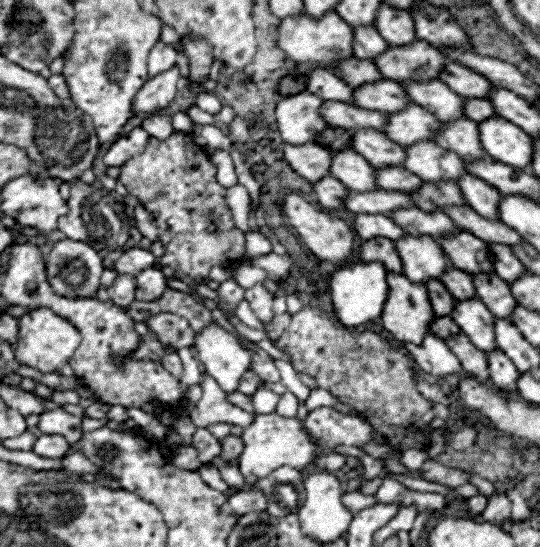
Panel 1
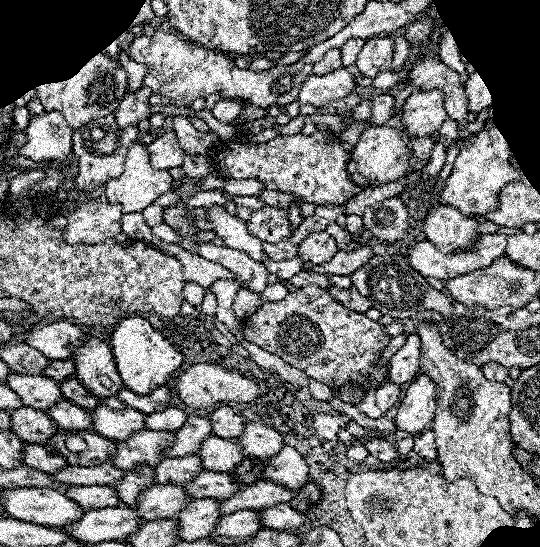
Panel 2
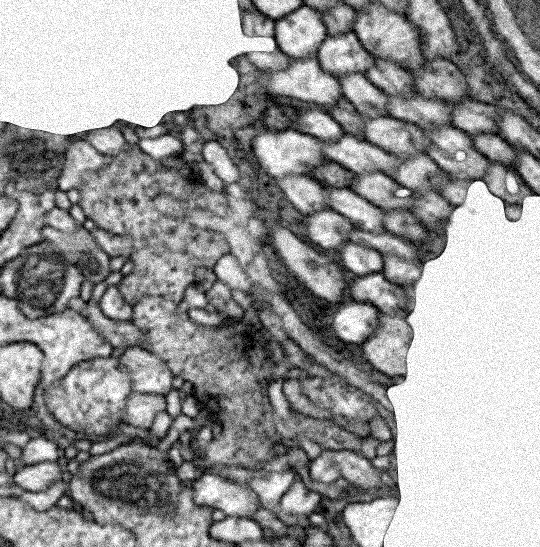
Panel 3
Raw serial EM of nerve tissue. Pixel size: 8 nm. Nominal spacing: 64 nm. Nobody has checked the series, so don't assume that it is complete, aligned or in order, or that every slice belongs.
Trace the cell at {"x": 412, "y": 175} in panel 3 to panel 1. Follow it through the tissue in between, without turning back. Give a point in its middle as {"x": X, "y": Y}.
{"x": 412, "y": 126}

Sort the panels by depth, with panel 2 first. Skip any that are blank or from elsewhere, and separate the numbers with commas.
2, 1, 3

